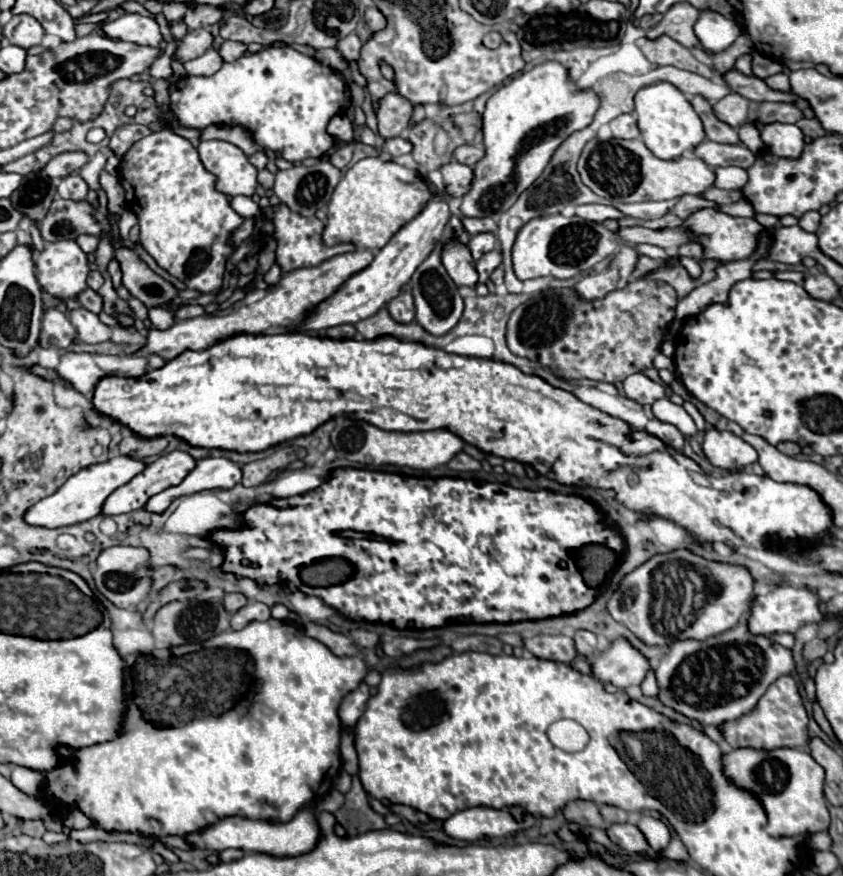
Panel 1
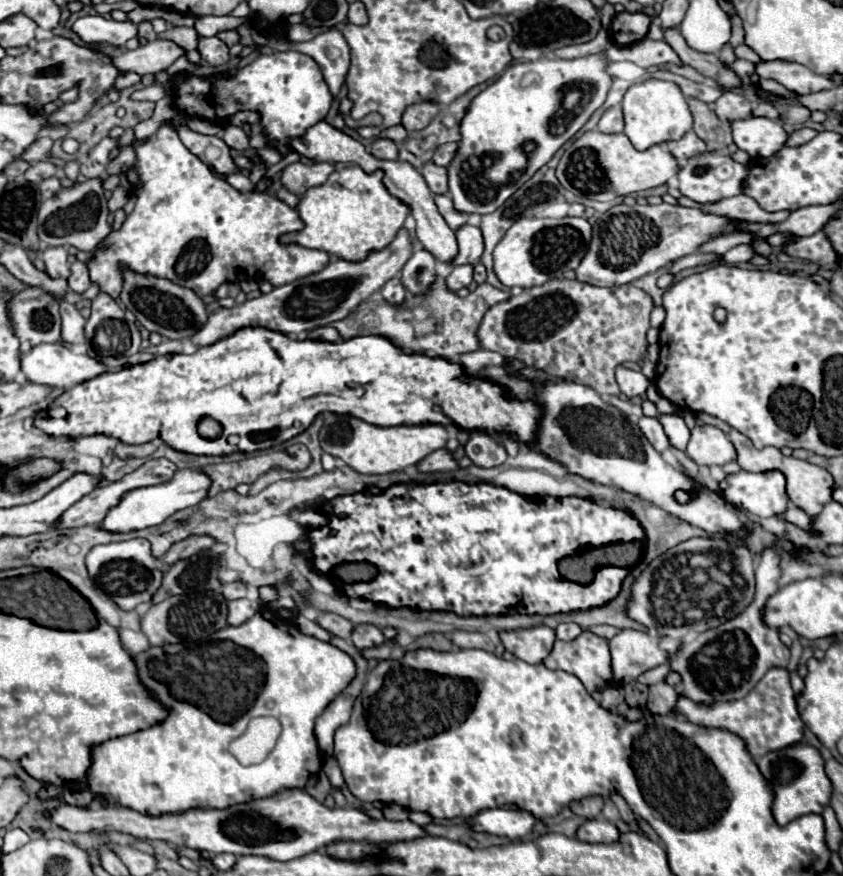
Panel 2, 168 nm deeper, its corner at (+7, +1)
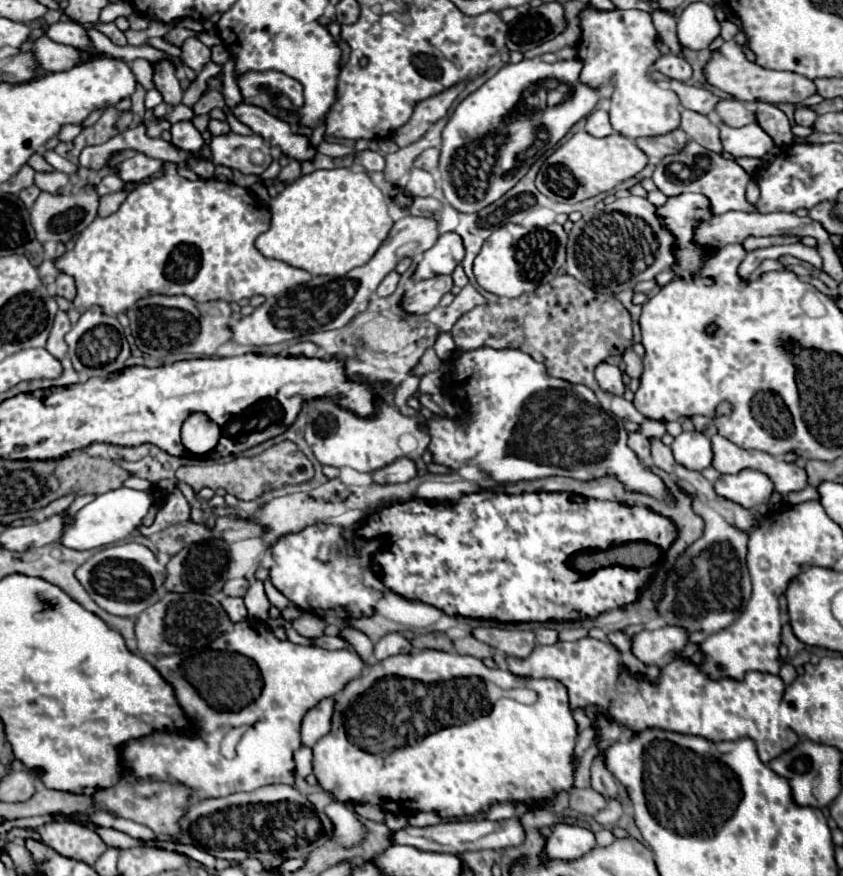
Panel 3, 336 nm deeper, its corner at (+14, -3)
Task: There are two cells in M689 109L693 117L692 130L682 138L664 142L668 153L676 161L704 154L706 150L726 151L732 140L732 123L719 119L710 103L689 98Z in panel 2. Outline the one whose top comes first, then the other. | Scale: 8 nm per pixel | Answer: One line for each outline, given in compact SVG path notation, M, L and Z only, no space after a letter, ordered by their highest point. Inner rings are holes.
M689 98L689 109L693 117L693 132L705 142L708 151L726 151L732 140L732 123L719 119L710 103Z
M693 129L685 133L682 138L669 140L663 144L668 153L671 153L672 157L675 157L678 162L682 161L682 159L696 156L697 154L704 154L707 150L705 142L693 132Z

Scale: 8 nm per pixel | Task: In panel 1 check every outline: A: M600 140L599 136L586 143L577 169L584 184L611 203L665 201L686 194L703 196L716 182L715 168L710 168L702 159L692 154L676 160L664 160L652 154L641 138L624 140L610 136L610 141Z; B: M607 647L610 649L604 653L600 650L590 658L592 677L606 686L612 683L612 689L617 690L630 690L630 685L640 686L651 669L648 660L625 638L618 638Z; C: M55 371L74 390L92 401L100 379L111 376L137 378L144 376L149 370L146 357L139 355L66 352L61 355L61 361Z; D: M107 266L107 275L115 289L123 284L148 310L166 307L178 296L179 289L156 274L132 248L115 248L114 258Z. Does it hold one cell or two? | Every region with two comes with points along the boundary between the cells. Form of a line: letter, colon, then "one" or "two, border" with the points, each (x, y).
A: one
B: one
C: one
D: two, border (114, 258), (119, 263), (122, 273), (121, 283)

